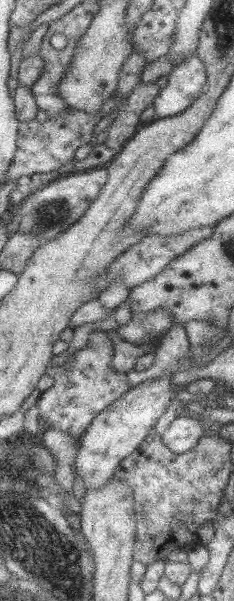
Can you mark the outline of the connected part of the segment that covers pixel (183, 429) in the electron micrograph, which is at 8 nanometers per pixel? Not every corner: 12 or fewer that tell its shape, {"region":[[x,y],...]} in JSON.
{"region":[[178,415],[161,438],[172,452],[196,447],[202,421]]}

